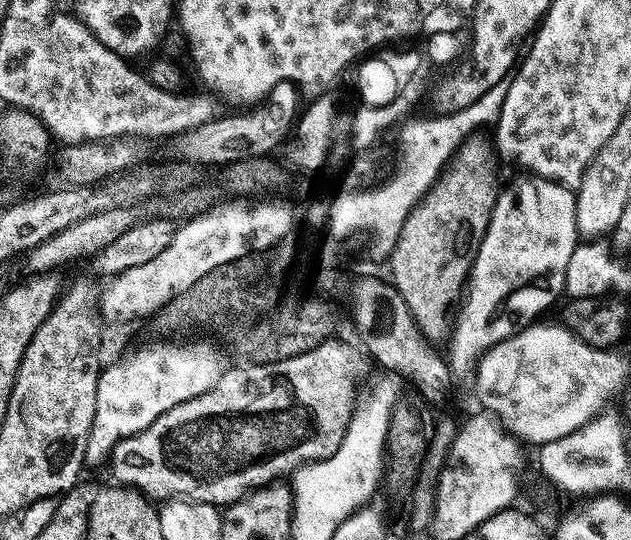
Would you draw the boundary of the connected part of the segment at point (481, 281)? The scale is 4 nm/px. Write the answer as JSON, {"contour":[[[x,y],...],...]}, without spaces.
{"contour":[[[517,175],[509,186],[502,188],[497,195],[497,202],[491,211],[491,223],[487,223],[487,235],[479,247],[479,255],[469,272],[467,292],[463,297],[453,332],[448,338],[449,372],[452,380],[465,381],[474,376],[482,357],[494,349],[500,341],[513,337],[519,330],[534,324],[557,300],[562,300],[565,293],[567,263],[579,243],[576,227],[577,194],[572,189],[563,187],[558,181],[548,181],[532,175]]]}

